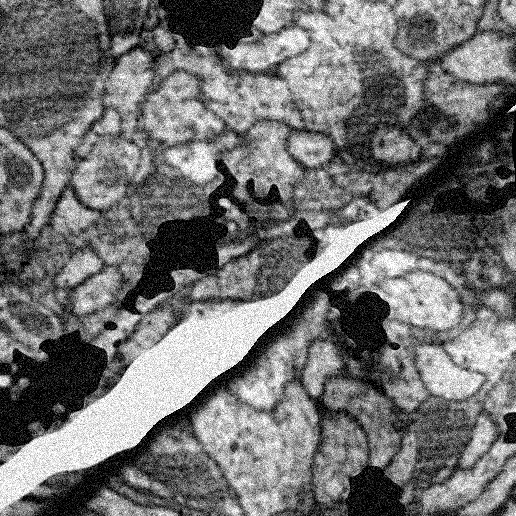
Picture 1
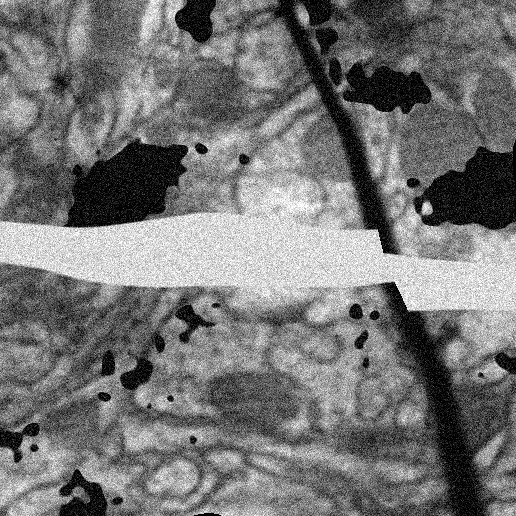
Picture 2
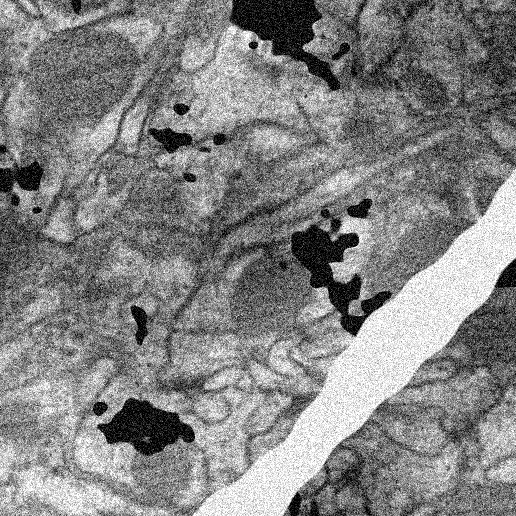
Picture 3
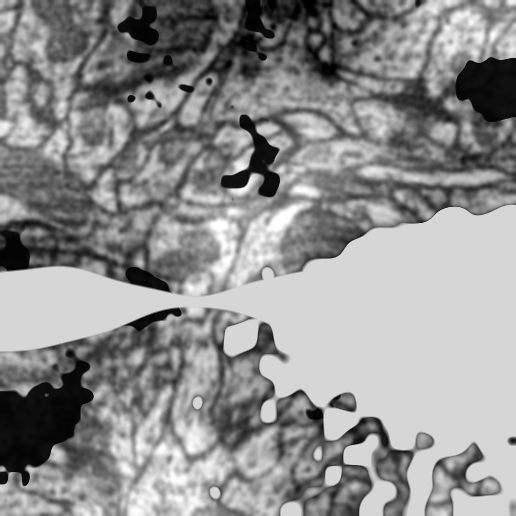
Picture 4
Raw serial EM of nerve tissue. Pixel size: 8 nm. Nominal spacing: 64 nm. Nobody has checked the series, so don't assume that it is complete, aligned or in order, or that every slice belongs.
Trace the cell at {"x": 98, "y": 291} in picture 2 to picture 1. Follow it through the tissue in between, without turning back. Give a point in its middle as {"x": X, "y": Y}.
{"x": 85, "y": 263}

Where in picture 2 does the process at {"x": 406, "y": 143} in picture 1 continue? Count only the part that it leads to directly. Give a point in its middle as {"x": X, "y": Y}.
{"x": 411, "y": 63}

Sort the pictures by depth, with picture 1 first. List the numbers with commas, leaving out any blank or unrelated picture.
1, 2, 3, 4

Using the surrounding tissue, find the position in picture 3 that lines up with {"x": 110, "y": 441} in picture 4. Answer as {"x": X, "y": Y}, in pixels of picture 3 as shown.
{"x": 46, "y": 403}

